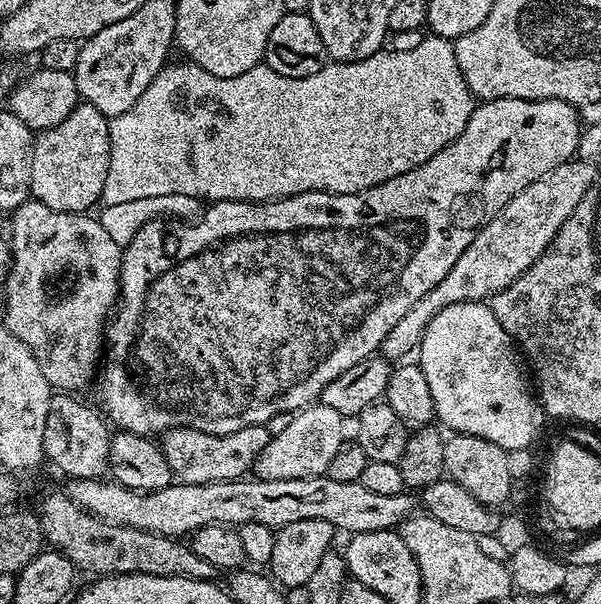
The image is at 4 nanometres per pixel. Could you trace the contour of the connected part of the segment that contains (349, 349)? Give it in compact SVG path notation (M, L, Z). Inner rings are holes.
M491 98L478 101L476 105L470 109L467 128L463 128L463 132L459 132L447 148L435 152L427 164L419 164L419 168L411 168L411 172L403 176L391 176L391 180L383 180L383 184L375 184L363 192L322 194L320 190L312 190L292 194L290 198L277 198L274 202L215 202L206 205L200 217L193 221L166 220L162 217L142 224L128 246L124 247L119 301L107 326L107 349L99 374L100 409L104 417L114 427L117 425L117 428L132 434L161 436L178 426L189 426L199 432L227 436L231 432L239 432L239 428L263 426L276 414L292 415L304 410L318 401L323 388L335 380L335 376L347 372L347 368L365 358L374 357L380 351L387 332L391 332L395 323L402 316L407 316L409 309L423 300L423 296L427 296L427 292L431 292L431 288L435 288L435 284L439 284L451 268L455 268L455 260L467 252L467 244L475 240L480 230L505 207L507 200L511 200L511 196L519 196L527 184L535 184L543 172L551 172L551 168L557 166L557 158L568 162L577 153L583 123L577 117L577 110L563 100ZM140 314L141 331L137 334L137 317ZM136 350L138 359L131 359L125 366L125 354L133 354Z

